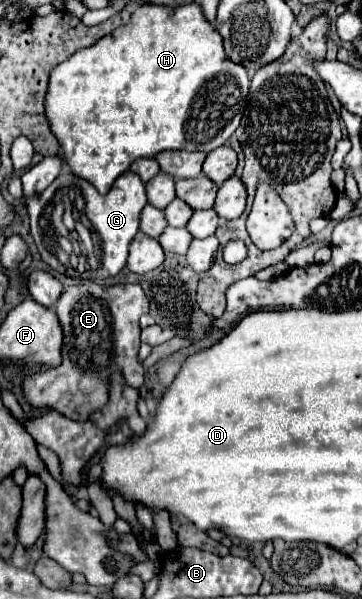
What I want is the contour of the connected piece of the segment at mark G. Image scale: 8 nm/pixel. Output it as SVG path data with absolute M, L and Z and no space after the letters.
M126 171L124 175L120 175L120 177L116 179L116 183L112 185L112 189L110 189L108 195L100 195L100 193L94 189L94 185L90 185L88 181L84 181L84 179L80 179L80 177L72 175L72 173L62 173L44 193L32 197L32 199L28 201L32 237L34 237L34 243L36 243L38 251L40 251L40 255L42 255L42 261L44 261L46 265L50 265L50 267L60 267L60 261L48 257L48 255L52 255L52 253L48 253L46 247L44 247L44 241L42 241L44 235L42 235L40 225L38 225L38 219L40 219L40 215L42 215L44 207L46 207L48 203L52 203L54 193L60 191L60 189L64 189L64 187L78 187L78 189L82 191L82 197L84 197L84 201L86 201L86 217L90 219L94 231L96 231L98 237L102 239L103 258L102 267L98 269L98 277L114 277L114 275L118 275L120 269L126 265L128 247L130 247L130 241L134 239L134 235L138 233L140 211L142 211L144 205L146 205L146 191L144 191L142 179L140 179L136 173Z

